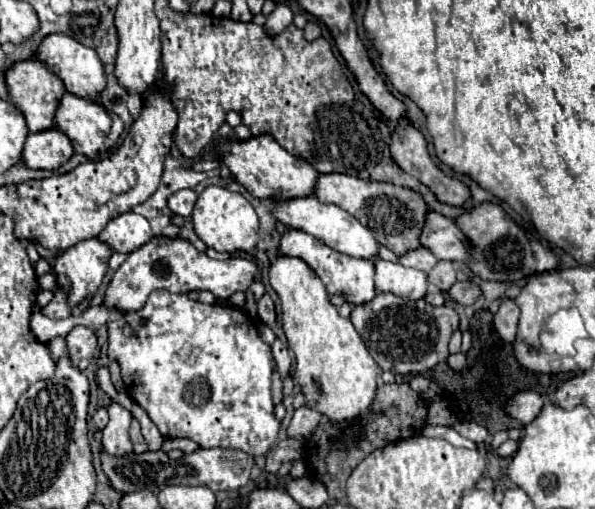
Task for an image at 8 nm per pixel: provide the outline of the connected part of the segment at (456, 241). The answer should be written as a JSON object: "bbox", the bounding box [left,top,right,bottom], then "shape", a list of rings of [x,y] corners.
{"bbox":[419,211,469,261],"shape":[[[427,211],[419,241],[421,247],[429,249],[437,259],[469,261],[469,243],[461,237],[455,221],[437,211]]]}

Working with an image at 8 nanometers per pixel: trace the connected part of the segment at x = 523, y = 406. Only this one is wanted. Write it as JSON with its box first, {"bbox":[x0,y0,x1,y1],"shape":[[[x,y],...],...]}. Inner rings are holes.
{"bbox":[507,391,545,425],"shape":[[[521,391],[521,393],[517,393],[509,401],[507,413],[511,417],[515,417],[517,421],[521,421],[523,425],[527,425],[527,423],[531,423],[541,413],[543,403],[545,401],[543,401],[543,397],[539,393],[535,393],[535,391]]]}

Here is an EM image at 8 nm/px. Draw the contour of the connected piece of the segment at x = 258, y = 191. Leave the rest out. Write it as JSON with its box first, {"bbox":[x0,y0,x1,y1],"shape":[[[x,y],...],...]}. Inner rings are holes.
{"bbox":[217,135,317,199],"shape":[[[271,135],[251,137],[247,141],[219,141],[217,143],[221,163],[229,167],[231,175],[259,199],[289,199],[289,197],[307,197],[313,193],[317,181],[317,171],[303,159],[289,155]]]}

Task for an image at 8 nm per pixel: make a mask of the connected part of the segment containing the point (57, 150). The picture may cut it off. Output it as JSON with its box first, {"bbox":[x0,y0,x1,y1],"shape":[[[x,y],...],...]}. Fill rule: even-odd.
{"bbox":[21,129,73,169],"shape":[[[59,129],[29,133],[23,145],[21,159],[29,169],[59,169],[73,155],[69,137]]]}

